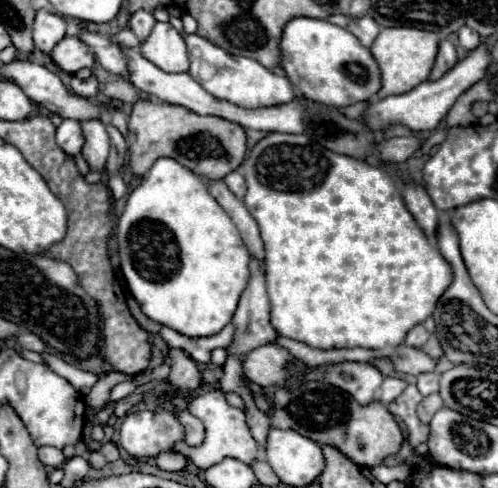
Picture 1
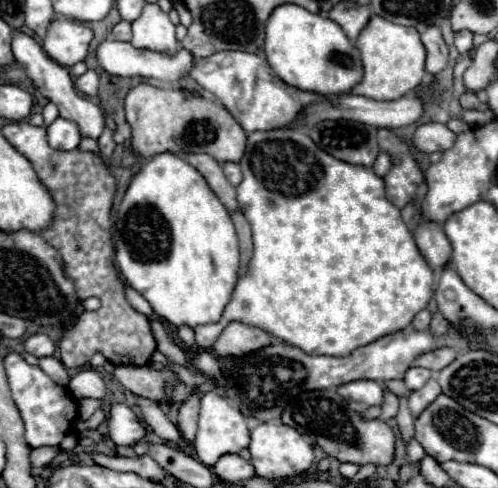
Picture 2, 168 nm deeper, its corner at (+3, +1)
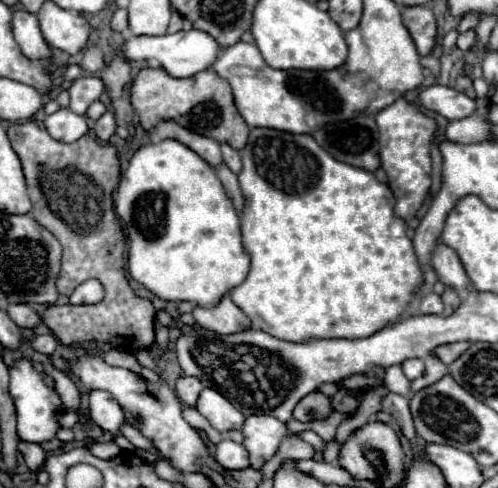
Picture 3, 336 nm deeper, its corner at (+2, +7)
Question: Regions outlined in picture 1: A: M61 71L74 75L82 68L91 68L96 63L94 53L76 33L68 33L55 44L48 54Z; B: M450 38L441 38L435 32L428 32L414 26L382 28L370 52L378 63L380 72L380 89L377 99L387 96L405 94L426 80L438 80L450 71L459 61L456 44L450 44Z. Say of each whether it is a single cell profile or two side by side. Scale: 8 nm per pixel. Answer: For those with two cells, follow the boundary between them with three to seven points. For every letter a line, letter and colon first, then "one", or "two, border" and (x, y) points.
A: one
B: two, border (441, 38), (437, 43), (437, 52), (428, 74), (429, 78)

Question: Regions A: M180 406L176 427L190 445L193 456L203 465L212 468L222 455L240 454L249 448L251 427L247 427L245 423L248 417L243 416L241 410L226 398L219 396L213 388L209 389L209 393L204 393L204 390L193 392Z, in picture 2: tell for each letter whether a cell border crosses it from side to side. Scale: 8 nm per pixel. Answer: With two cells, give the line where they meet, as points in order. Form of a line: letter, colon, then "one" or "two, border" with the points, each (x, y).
A: two, border (201, 391), (199, 394), (197, 430), (192, 446)

